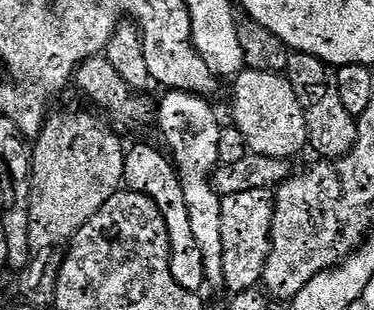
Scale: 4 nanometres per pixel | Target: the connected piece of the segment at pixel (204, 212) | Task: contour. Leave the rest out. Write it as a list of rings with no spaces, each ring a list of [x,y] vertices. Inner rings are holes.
[[[166,90],[161,103],[155,107],[155,123],[161,126],[161,135],[165,138],[164,146],[171,156],[178,175],[181,176],[183,197],[187,200],[187,213],[191,217],[191,233],[195,233],[195,242],[199,245],[199,253],[203,253],[205,266],[205,281],[210,288],[224,288],[223,277],[223,209],[221,208],[222,196],[218,194],[215,186],[215,172],[219,166],[219,133],[223,126],[222,120],[217,120],[213,107],[204,95],[192,95],[186,91]]]

